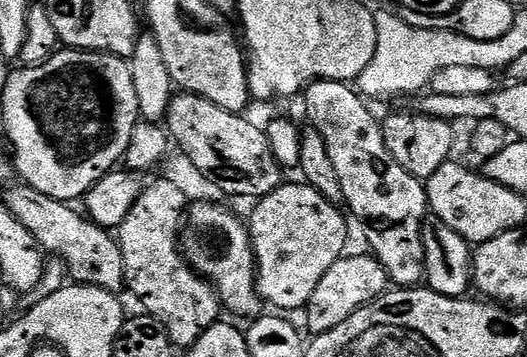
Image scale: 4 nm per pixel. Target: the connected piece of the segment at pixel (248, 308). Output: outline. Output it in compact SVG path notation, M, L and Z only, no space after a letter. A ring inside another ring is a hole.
M191 203L188 224L198 231L187 231L180 240L180 247L190 267L214 285L225 311L227 308L238 316L257 317L263 311L264 301L258 295L258 262L254 258L249 227L221 203Z

